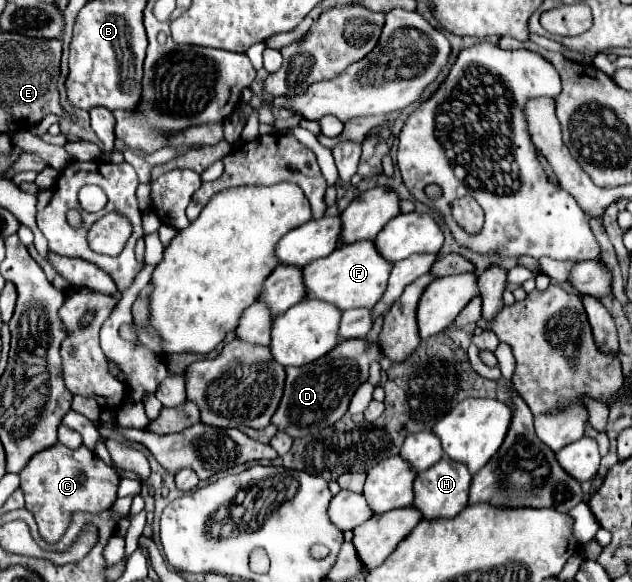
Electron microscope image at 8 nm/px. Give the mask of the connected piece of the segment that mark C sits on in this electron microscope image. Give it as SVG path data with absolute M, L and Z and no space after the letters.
M61 443L33 455L31 463L19 473L25 507L35 515L39 533L47 543L57 543L69 525L73 511L103 511L117 499L119 475L113 467L105 465L85 445L69 449Z

